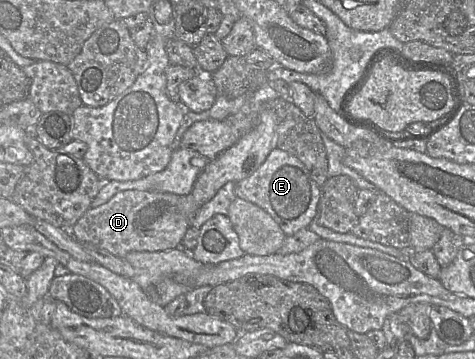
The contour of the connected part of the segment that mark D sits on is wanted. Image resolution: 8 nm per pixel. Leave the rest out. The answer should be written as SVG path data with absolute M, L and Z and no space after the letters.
M124 190L115 194L105 204L89 208L70 231L79 243L89 242L120 258L124 258L131 251L172 250L181 247L182 239L192 226L192 219L200 207L192 193L177 195Z

